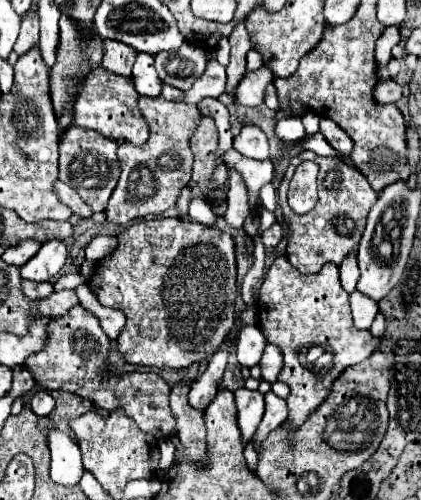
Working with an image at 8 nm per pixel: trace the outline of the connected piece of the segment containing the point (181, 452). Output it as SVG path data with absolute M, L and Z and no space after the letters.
M188 385L174 387L170 393L170 409L176 419L176 427L168 439L176 445L176 463L178 461L206 461L206 427L202 413L190 409L186 401Z

